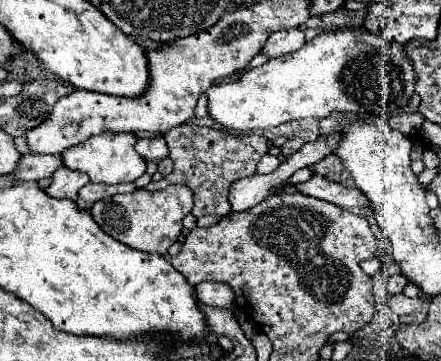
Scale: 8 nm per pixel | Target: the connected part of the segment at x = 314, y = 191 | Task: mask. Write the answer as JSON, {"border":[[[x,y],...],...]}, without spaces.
{"border":[[[311,178],[309,182],[305,182],[297,188],[299,188],[299,192],[303,192],[307,196],[315,196],[319,200],[331,202],[331,204],[345,208],[345,210],[371,206],[369,198],[359,188],[347,188],[339,182],[329,182],[327,178]]]}

